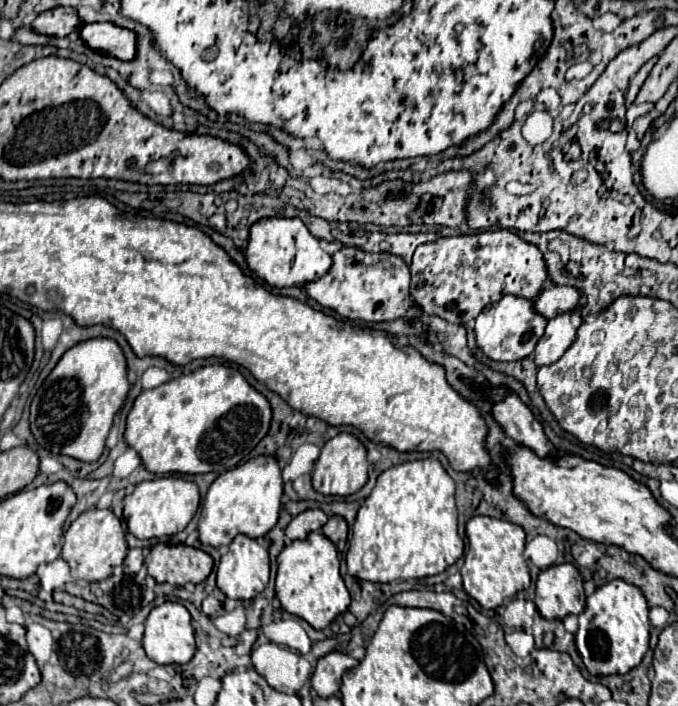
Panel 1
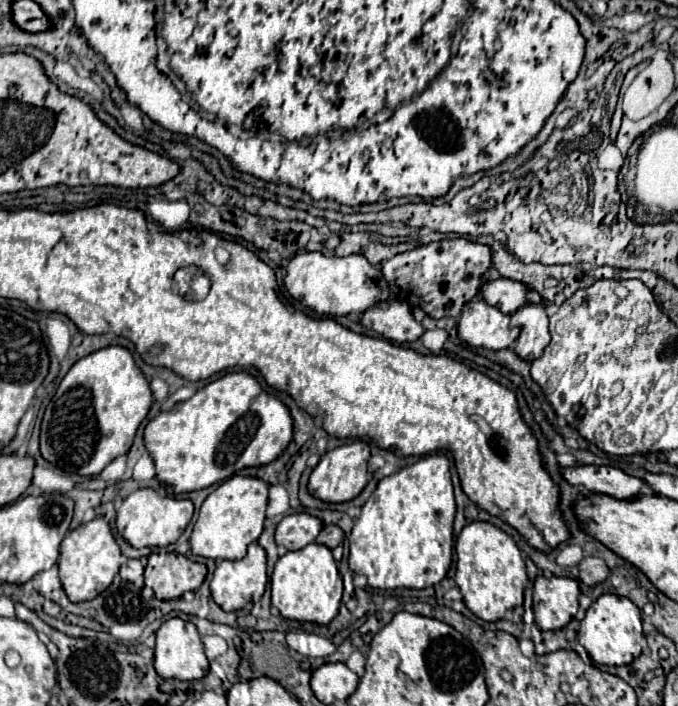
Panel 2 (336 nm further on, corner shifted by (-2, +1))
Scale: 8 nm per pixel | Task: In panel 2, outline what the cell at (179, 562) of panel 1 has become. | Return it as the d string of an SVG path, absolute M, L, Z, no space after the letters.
M152 552L148 556L148 566L144 570L146 586L152 588L156 598L160 598L160 600L176 600L184 592L196 590L202 584L204 576L206 576L206 566L204 564L192 562L186 556L176 554L176 552Z

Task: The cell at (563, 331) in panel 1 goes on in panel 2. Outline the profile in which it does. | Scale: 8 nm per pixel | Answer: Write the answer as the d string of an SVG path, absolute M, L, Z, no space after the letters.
M526 304L524 308L516 310L510 316L512 324L520 328L520 334L514 344L514 352L522 360L536 360L542 356L544 348L550 342L550 332L548 332L548 314L542 304Z

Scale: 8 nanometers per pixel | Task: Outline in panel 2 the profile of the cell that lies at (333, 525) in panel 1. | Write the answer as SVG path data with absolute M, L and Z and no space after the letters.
M324 526L320 530L320 534L316 536L316 542L326 546L326 548L336 548L340 542L344 540L344 532L338 528L338 526Z

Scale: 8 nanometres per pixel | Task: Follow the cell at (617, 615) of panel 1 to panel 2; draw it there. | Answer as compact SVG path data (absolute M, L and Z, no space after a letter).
M602 594L586 610L586 618L580 622L578 638L596 664L604 664L604 666L630 664L642 652L642 640L644 640L642 612L632 600L628 600L624 596Z

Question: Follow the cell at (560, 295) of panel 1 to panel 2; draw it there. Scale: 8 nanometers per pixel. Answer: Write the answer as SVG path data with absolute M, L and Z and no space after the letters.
M496 278L496 280L488 280L488 284L484 284L484 288L480 288L478 298L484 300L486 304L496 306L504 314L512 314L526 304L526 292L528 292L528 288L520 282Z

